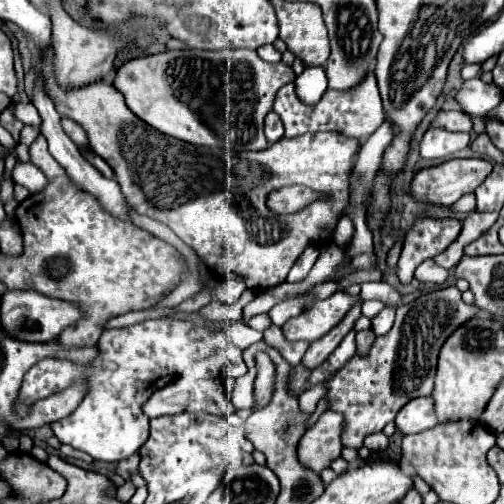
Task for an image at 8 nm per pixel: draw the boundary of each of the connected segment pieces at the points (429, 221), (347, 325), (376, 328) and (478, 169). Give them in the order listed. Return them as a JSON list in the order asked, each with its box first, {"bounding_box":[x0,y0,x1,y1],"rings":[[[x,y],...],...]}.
[{"bounding_box":[398,218,462,284],"rings":[[[418,218],[404,240],[398,260],[398,278],[402,284],[412,280],[414,270],[428,258],[444,252],[460,234],[462,222],[456,218]]]},{"bounding_box":[302,300,362,370],"rings":[[[360,300],[360,302],[348,312],[348,316],[346,316],[336,328],[332,328],[322,340],[316,340],[316,342],[310,344],[310,348],[306,350],[306,354],[304,354],[304,358],[302,358],[302,366],[314,370],[314,368],[318,368],[318,366],[322,366],[322,364],[326,362],[326,358],[334,352],[334,348],[340,344],[340,340],[352,330],[354,322],[360,318],[360,304],[362,304],[362,300]]]},{"bounding_box":[372,308,396,336],"rings":[[[384,308],[376,318],[372,318],[372,332],[376,336],[386,334],[392,328],[392,324],[394,324],[394,312],[396,312],[396,308]]]},{"bounding_box":[410,158,492,206],"rings":[[[452,158],[452,160],[446,160],[438,166],[422,168],[420,172],[416,172],[412,176],[412,182],[410,182],[410,196],[416,202],[450,206],[450,202],[456,202],[462,194],[474,192],[474,188],[478,188],[488,178],[490,172],[492,172],[492,162],[488,162],[488,160],[482,160],[482,158]]]}]

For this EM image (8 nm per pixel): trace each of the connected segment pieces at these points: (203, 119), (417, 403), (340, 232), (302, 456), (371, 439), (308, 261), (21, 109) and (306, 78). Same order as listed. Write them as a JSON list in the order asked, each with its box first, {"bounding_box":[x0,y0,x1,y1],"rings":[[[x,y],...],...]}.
[{"bounding_box":[114,50,294,152],"rings":[[[168,50],[164,54],[142,56],[128,60],[116,72],[114,86],[124,94],[128,108],[158,132],[190,142],[194,146],[224,146],[236,152],[240,150],[264,150],[268,140],[264,136],[264,116],[270,110],[270,102],[276,92],[294,80],[294,72],[284,62],[264,62],[256,50]]]},{"bounding_box":[396,396,436,434],"rings":[[[430,396],[428,398],[414,398],[410,400],[396,416],[396,428],[402,434],[418,434],[426,428],[432,428],[436,422],[434,406]]]},{"bounding_box":[334,216,354,250],"rings":[[[342,216],[340,218],[340,222],[338,222],[338,228],[336,228],[336,232],[334,232],[334,244],[338,244],[338,248],[340,250],[344,250],[346,248],[346,244],[352,240],[352,236],[354,236],[354,224],[350,222],[352,218],[348,216]]]},{"bounding_box":[298,412,342,472],"rings":[[[324,412],[314,428],[306,430],[302,440],[298,442],[298,460],[306,470],[322,472],[330,466],[334,458],[340,456],[342,442],[342,416],[334,412]]]},{"bounding_box":[364,432,388,452],"rings":[[[376,432],[376,434],[368,434],[364,438],[364,446],[374,450],[374,452],[380,452],[380,450],[386,450],[388,446],[388,438],[382,434],[382,432]]]},{"bounding_box":[288,246,318,282],"rings":[[[310,246],[310,248],[306,248],[306,252],[298,258],[298,262],[294,264],[294,268],[290,270],[290,274],[288,274],[288,282],[302,282],[306,276],[308,276],[308,272],[312,270],[312,266],[314,266],[314,262],[316,262],[316,258],[318,258],[318,246]]]},{"bounding_box":[16,104,42,134],"rings":[[[18,104],[16,106],[16,118],[20,118],[24,124],[34,126],[42,134],[42,118],[38,116],[38,110],[34,104]]]},{"bounding_box":[296,66,328,104],"rings":[[[310,66],[302,76],[296,78],[296,92],[302,102],[314,104],[320,100],[324,90],[328,88],[328,78],[322,66]]]}]

